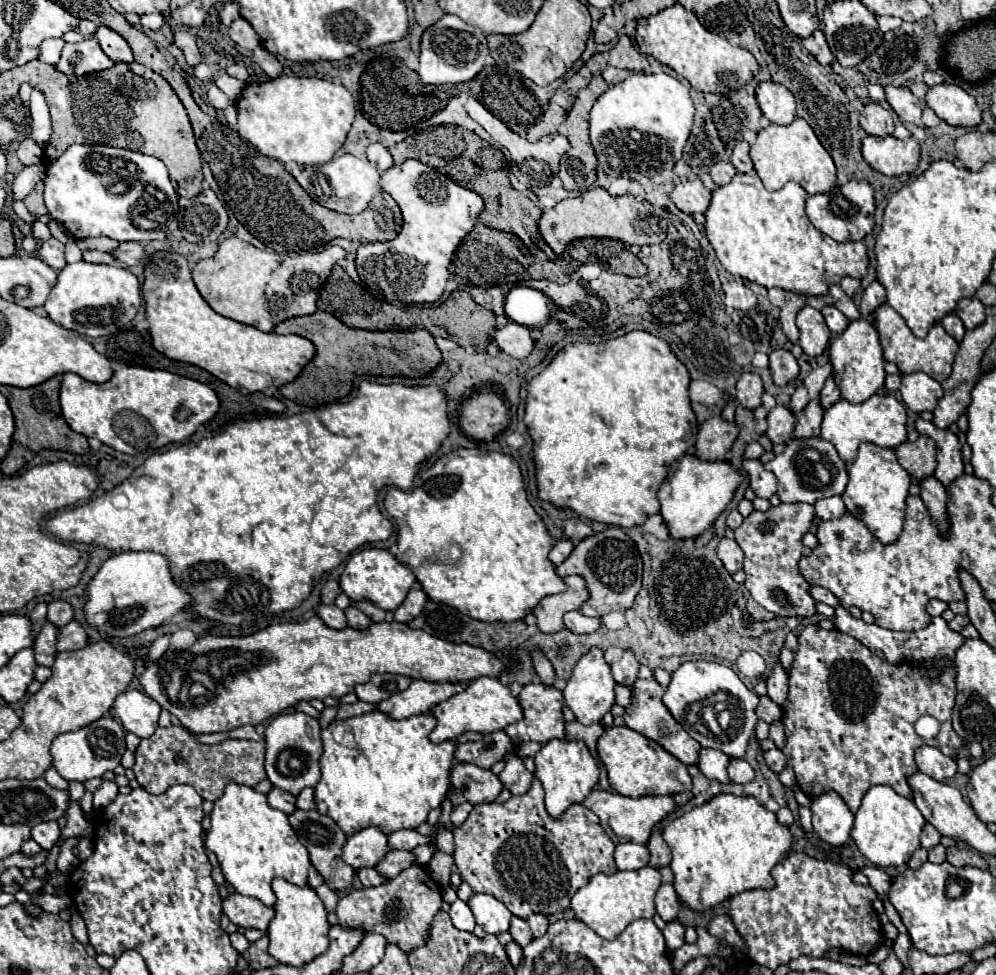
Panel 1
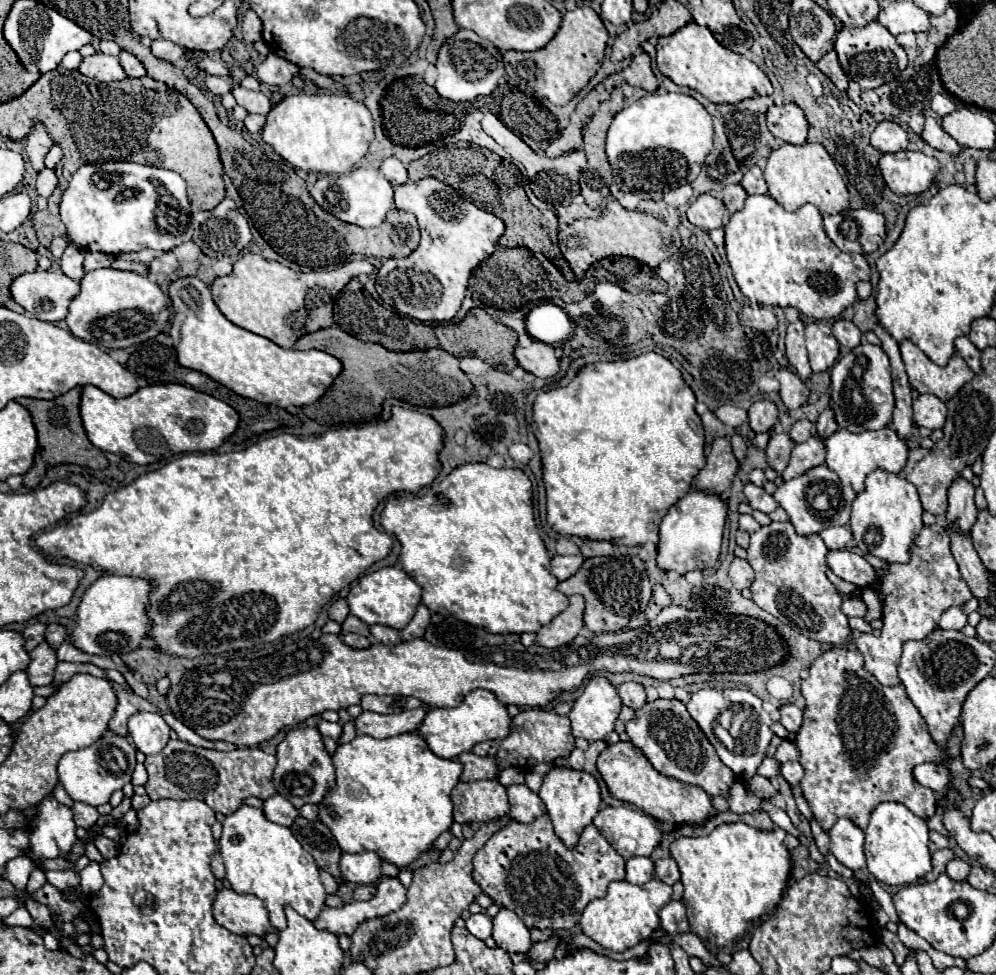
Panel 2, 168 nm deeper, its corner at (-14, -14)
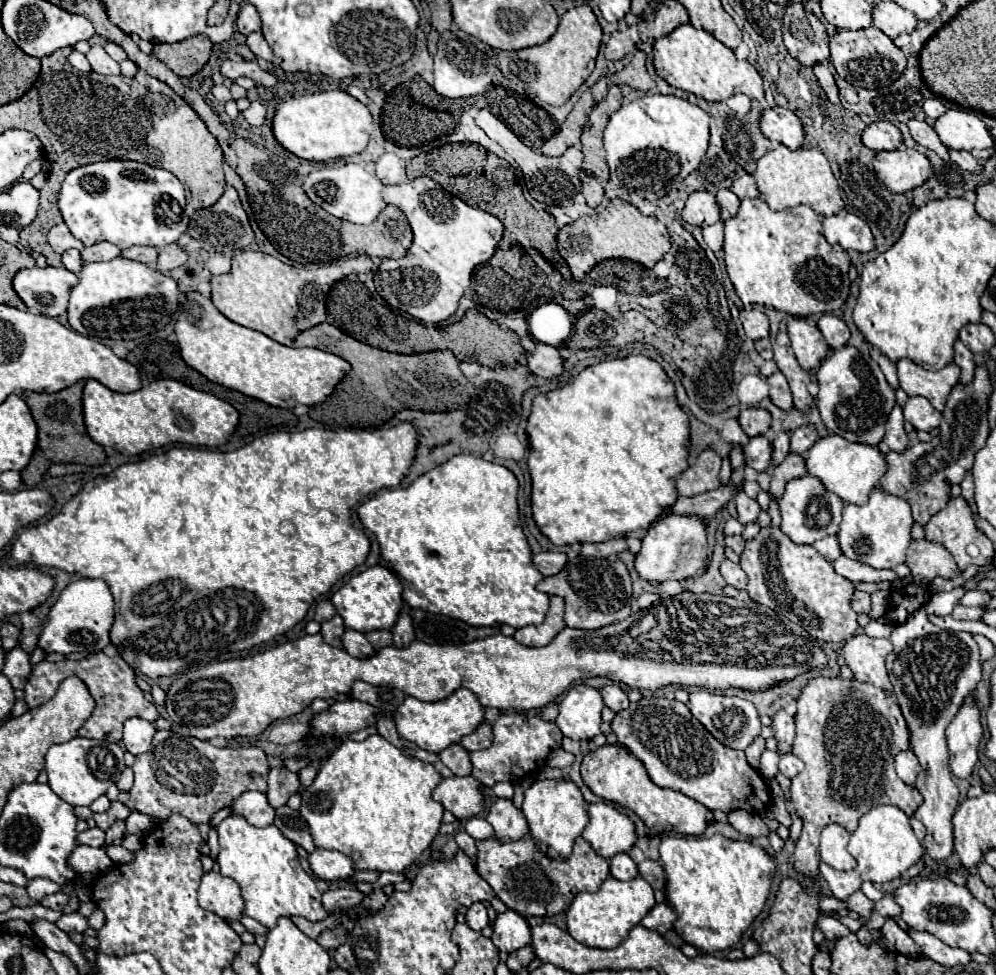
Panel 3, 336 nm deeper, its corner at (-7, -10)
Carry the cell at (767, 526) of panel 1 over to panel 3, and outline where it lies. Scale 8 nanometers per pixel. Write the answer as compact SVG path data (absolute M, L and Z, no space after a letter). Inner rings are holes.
M761 528L761 532L745 544L741 568L749 578L747 594L751 600L787 616L815 640L845 642L859 628L857 614L849 608L853 582L835 574L833 566L813 546L795 544L781 528Z

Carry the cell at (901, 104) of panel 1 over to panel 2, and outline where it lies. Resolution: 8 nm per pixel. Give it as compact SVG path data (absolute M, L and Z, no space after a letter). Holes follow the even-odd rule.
M926 116L922 140L926 140L926 144L930 144L932 148L942 150L942 152L948 152L948 154L952 154L952 156L958 156L958 154L962 152L962 146L960 146L952 136L948 136L948 134L940 128L940 124L936 124L936 120L930 118L930 116Z

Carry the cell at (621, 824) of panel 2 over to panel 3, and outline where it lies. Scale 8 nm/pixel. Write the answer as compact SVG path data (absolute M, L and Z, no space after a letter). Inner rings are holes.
M609 802L589 804L589 824L583 830L585 840L603 858L613 858L619 852L629 852L637 842L635 822Z

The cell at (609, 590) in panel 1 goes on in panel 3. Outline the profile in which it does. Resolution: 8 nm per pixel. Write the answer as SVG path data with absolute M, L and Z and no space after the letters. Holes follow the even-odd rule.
M579 556L577 560L567 562L559 574L543 578L543 582L537 584L537 588L549 596L557 594L565 598L565 622L571 628L597 630L609 624L617 624L631 614L631 610L623 610L633 594L631 576L627 566L617 556L611 558Z

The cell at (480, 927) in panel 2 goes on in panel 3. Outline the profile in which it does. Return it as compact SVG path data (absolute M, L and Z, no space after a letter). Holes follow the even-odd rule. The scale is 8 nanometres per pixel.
M481 902L473 904L473 906L467 910L467 914L465 914L465 922L467 922L469 928L473 928L473 930L477 930L477 932L483 930L485 926L489 926L489 918L487 918L485 906L483 906Z

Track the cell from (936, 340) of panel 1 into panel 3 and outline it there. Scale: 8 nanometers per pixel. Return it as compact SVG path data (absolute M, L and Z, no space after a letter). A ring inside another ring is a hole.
M901 358L897 362L897 374L901 388L909 396L925 396L935 410L943 412L951 388L959 382L961 368L955 362L949 362L945 368L931 372L909 358Z

